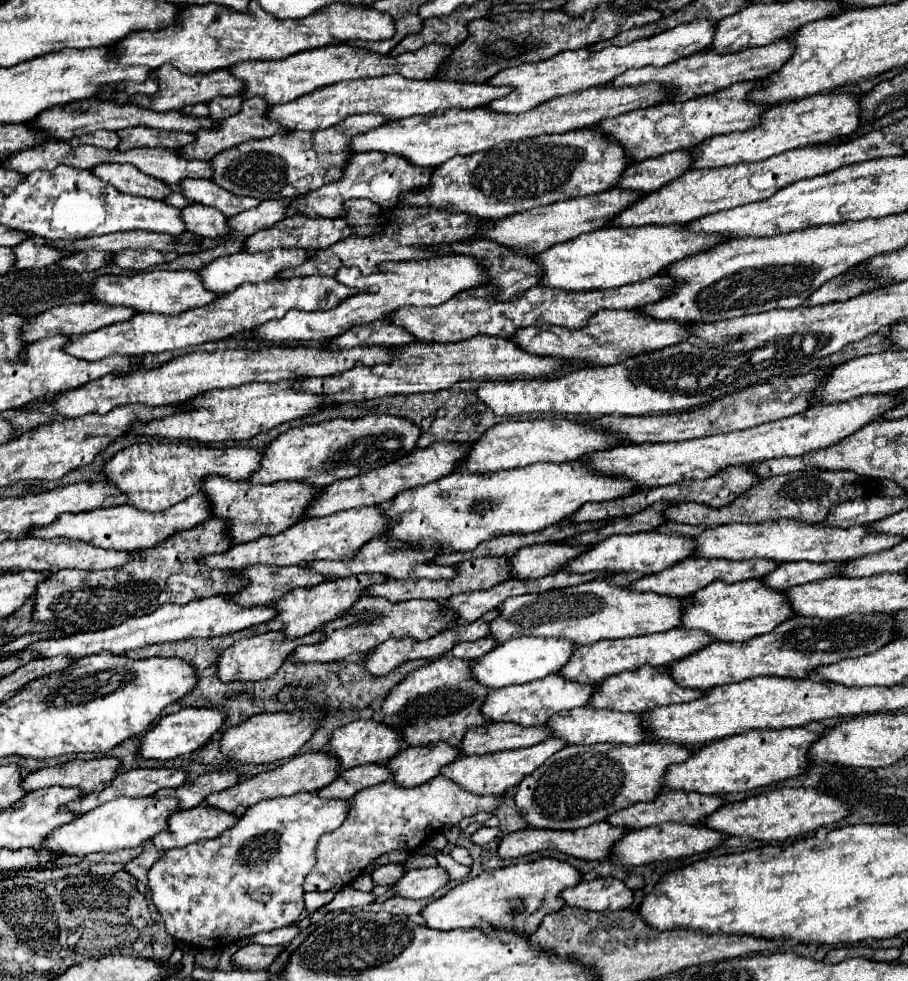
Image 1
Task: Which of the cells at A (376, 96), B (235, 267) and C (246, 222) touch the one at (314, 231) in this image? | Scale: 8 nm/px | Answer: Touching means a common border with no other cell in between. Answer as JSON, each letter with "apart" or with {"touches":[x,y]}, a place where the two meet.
{"A":"apart","B":{"touches":[278,248]},"C":{"touches":[267,228]}}

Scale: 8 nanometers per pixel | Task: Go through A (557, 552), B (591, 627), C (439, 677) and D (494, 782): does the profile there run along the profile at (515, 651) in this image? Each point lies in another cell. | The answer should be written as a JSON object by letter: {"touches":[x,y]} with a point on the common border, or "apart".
{"A":"apart","B":{"touches":[541,636]},"C":{"touches":[475,677]},"D":"apart"}

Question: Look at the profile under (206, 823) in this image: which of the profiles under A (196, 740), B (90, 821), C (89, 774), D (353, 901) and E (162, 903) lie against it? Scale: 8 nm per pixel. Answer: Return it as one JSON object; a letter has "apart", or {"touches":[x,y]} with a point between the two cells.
{"A":"apart","B":{"touches":[167,823]},"C":"apart","D":"apart","E":{"touches":[206,838]}}

